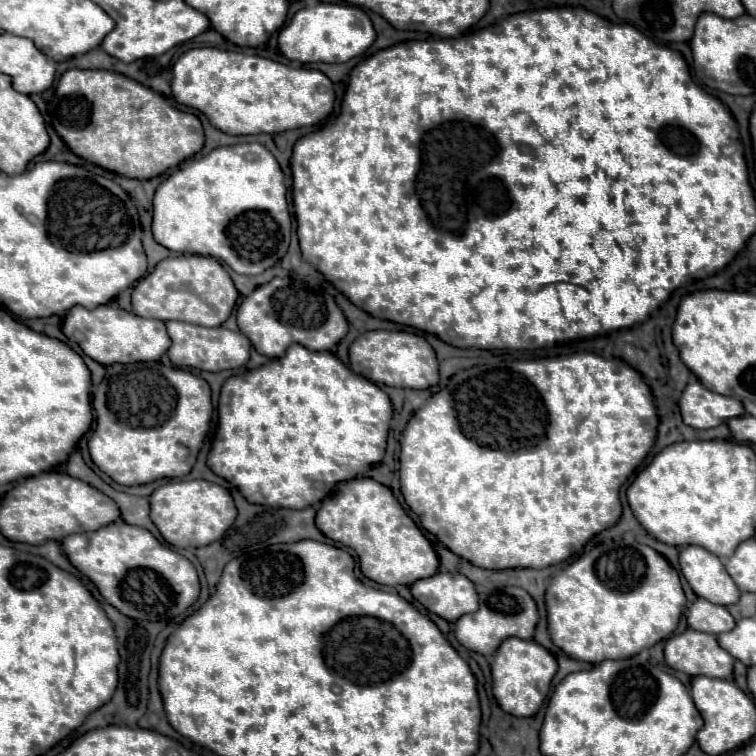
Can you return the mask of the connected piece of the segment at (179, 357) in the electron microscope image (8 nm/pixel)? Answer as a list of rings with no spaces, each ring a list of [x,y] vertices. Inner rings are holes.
[[[166,321],[168,335],[172,339],[172,347],[168,349],[168,357],[178,367],[194,367],[204,371],[224,371],[238,369],[250,359],[252,343],[246,335],[224,329],[224,327],[200,327],[184,321]]]

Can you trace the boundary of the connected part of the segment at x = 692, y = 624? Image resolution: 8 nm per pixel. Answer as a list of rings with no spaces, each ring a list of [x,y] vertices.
[[[700,597],[688,609],[686,617],[688,617],[688,627],[690,629],[712,633],[712,635],[726,633],[726,631],[734,629],[734,625],[736,625],[734,617],[728,613],[726,607],[714,605],[714,603],[710,603],[706,599],[700,599]]]

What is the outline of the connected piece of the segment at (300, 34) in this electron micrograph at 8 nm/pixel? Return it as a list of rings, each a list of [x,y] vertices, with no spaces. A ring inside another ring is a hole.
[[[318,3],[316,7],[300,9],[278,35],[278,47],[284,57],[300,63],[344,63],[352,57],[362,55],[376,39],[370,17],[364,9],[354,5],[338,3]]]

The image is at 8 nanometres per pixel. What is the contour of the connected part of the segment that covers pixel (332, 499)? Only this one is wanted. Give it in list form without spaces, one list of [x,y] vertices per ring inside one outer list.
[[[370,477],[350,479],[350,481],[340,483],[336,487],[336,491],[322,501],[318,515],[316,515],[316,525],[328,539],[338,541],[346,547],[352,547],[360,559],[360,571],[368,579],[372,579],[380,585],[390,585],[390,587],[412,585],[414,581],[432,577],[438,571],[438,565],[440,565],[438,555],[436,555],[434,547],[430,545],[430,541],[424,537],[424,533],[418,529],[418,525],[410,519],[410,515],[402,509],[402,505],[396,501],[392,491]]]

